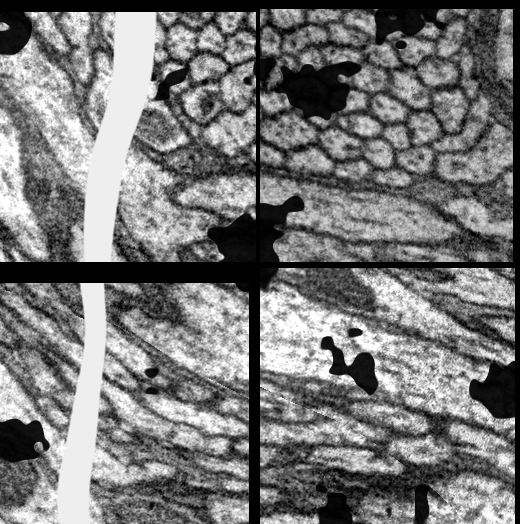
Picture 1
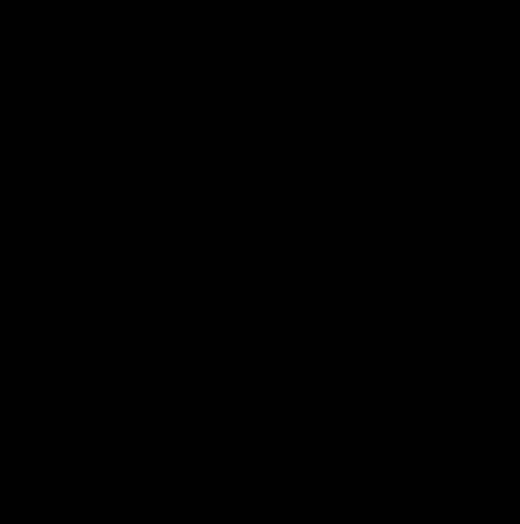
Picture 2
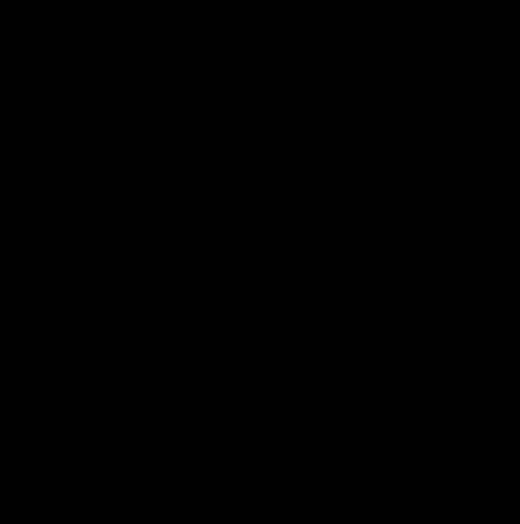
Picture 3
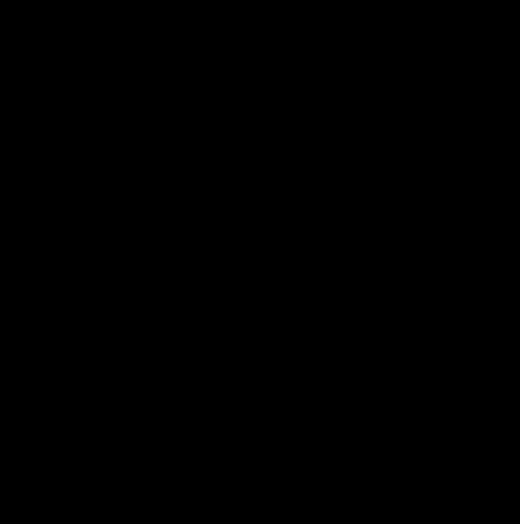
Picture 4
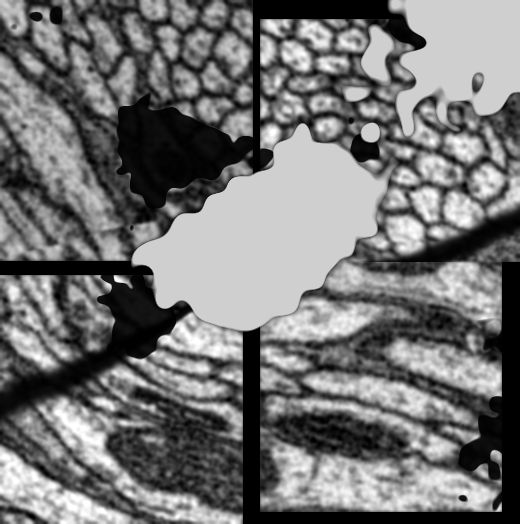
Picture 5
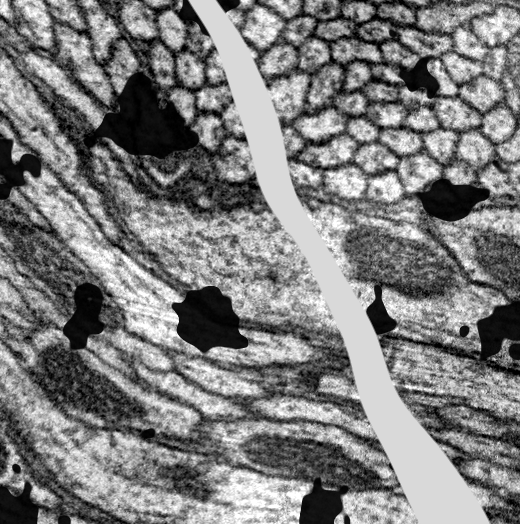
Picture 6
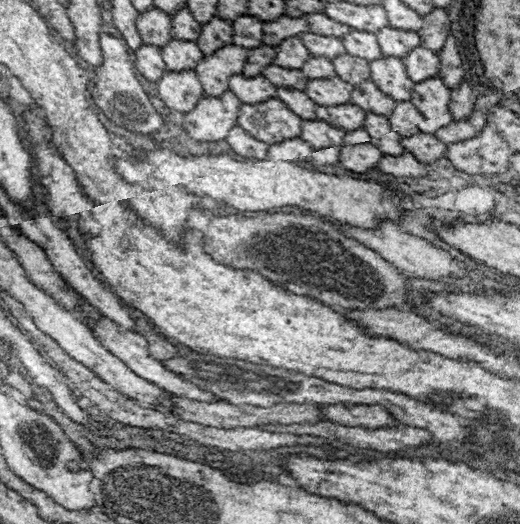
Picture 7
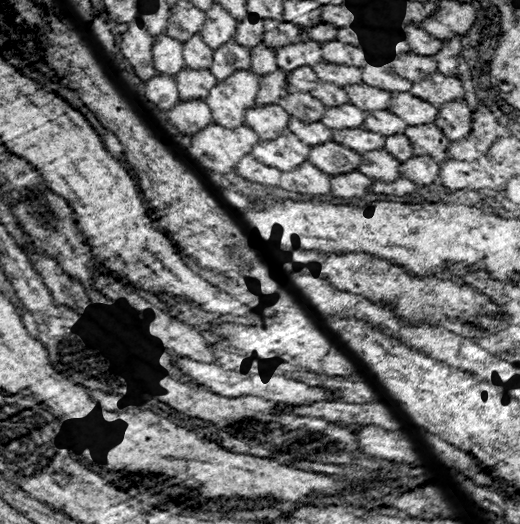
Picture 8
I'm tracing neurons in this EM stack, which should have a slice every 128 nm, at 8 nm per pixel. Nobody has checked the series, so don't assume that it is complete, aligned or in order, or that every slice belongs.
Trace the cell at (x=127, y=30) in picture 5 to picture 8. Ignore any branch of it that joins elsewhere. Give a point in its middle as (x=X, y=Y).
(x=122, y=6)

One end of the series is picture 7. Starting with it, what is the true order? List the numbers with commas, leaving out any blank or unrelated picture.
7, 1, 8, 6, 5

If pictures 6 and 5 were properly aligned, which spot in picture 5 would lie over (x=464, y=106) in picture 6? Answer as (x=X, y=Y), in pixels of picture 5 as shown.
(x=436, y=149)

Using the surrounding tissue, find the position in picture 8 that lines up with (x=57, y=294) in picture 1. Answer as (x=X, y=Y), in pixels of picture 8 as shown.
(x=108, y=267)

